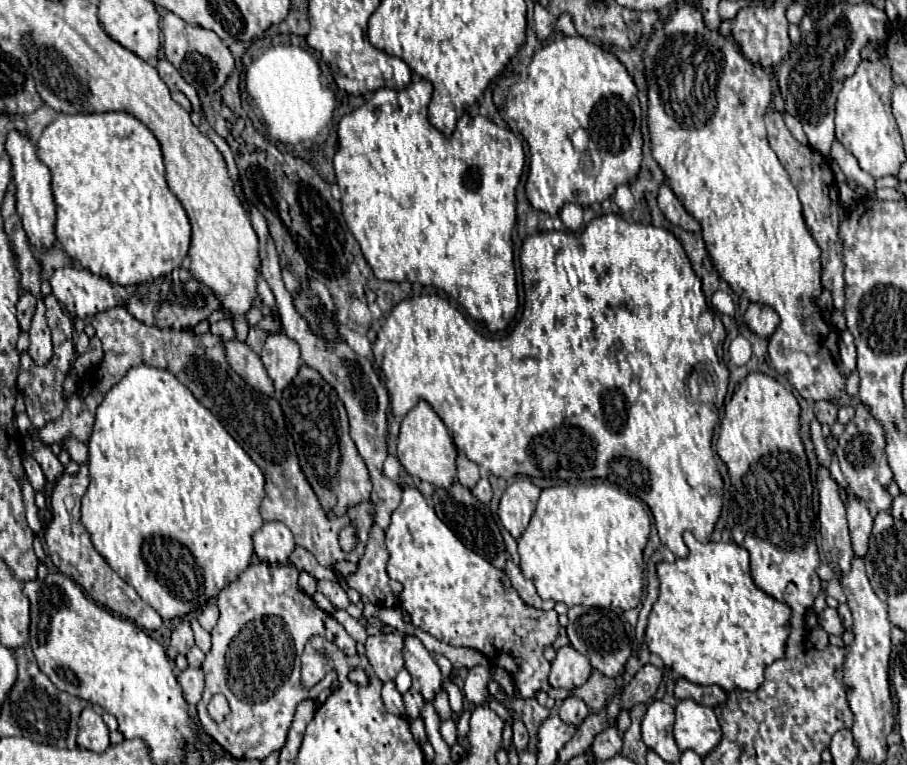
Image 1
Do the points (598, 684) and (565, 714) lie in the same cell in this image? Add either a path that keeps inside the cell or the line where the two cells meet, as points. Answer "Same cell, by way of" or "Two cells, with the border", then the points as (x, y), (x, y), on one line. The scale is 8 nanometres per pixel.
Two cells, with the border (572, 696), (579, 697), (580, 699), (582, 699), (582, 701), (586, 703), (588, 709), (591, 712)

